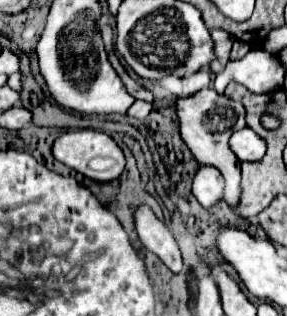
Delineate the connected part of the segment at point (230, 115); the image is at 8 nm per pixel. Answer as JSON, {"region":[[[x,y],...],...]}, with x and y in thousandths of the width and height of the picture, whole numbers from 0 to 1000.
{"region":[[[714,278],[659,310],[617,316],[617,367],[631,386],[631,437],[672,481],[672,494],[721,525],[749,525],[784,563],[784,639],[819,665],[840,633],[840,532],[826,494],[798,468],[798,437],[819,411],[854,405],[854,335],[840,323],[805,323],[784,304],[763,304],[742,278]]]}

